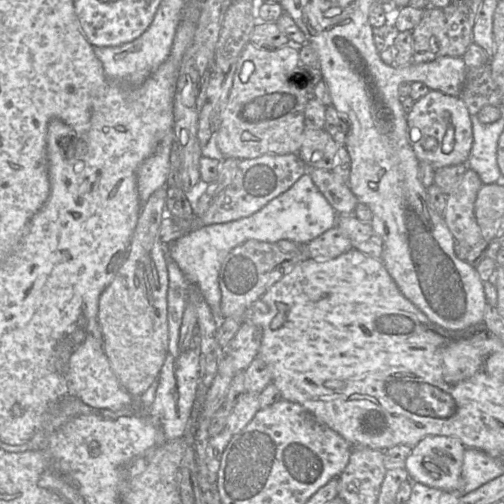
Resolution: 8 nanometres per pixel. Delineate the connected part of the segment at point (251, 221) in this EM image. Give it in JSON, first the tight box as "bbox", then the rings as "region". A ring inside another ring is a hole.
{"bbox":[165,173,337,322],"region":[[[305,173],[287,191],[256,213],[227,223],[197,227],[175,242],[165,245],[165,252],[176,262],[188,281],[200,290],[219,322],[221,291],[218,276],[223,260],[233,248],[248,240],[268,243],[290,240],[297,244],[306,244],[335,227],[337,222],[337,212],[314,184],[310,174]]]}

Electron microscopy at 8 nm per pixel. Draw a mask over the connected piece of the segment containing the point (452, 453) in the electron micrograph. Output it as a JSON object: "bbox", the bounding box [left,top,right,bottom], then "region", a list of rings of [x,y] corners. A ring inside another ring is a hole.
{"bbox":[406,436,465,491],"region":[[[425,436],[406,459],[409,479],[445,491],[458,489],[465,450],[456,437]]]}

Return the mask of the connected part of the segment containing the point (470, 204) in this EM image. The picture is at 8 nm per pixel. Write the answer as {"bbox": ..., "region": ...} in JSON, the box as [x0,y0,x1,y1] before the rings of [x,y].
{"bbox":[443,168,482,248],"region":[[[468,168],[458,185],[447,195],[443,216],[453,238],[471,248],[482,238],[474,214],[474,203],[482,185],[478,174]]]}

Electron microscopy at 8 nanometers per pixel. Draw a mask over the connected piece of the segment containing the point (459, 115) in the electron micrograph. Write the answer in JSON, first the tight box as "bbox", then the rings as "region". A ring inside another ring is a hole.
{"bbox":[407,90,473,169],"region":[[[430,90],[425,96],[415,101],[412,110],[407,114],[407,136],[419,161],[429,162],[435,169],[467,163],[473,144],[471,115],[460,97],[450,96],[441,91]],[[454,127],[454,147],[451,152],[442,151],[443,138],[449,129]],[[411,129],[420,131],[417,141],[410,139]],[[427,137],[436,139],[436,146],[431,149],[424,148]]]}

